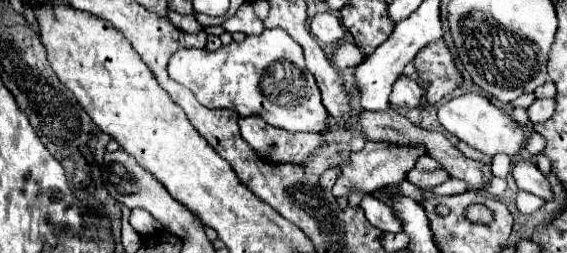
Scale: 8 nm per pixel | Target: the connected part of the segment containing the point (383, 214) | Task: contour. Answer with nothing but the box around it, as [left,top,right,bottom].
[360,196,402,232]

